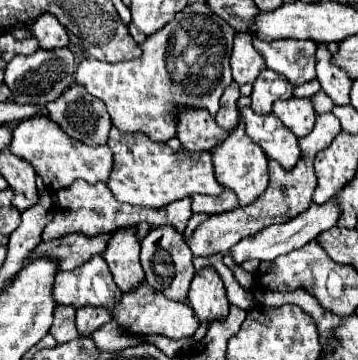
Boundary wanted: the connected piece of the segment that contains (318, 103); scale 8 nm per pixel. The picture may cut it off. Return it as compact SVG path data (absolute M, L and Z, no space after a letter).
M323 91L315 93L315 95L311 97L311 103L313 103L313 109L315 109L317 115L321 115L321 113L329 113L329 111L333 109L331 99L329 99L327 95L323 95Z

